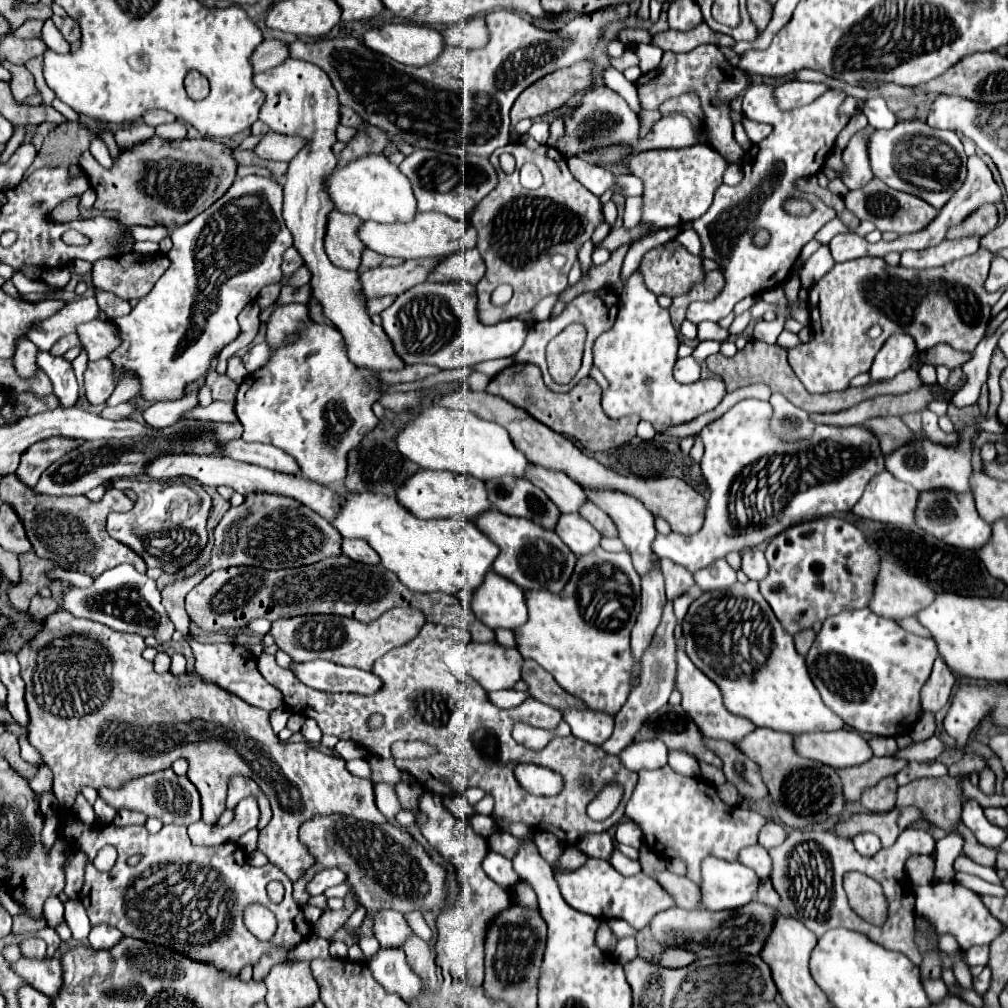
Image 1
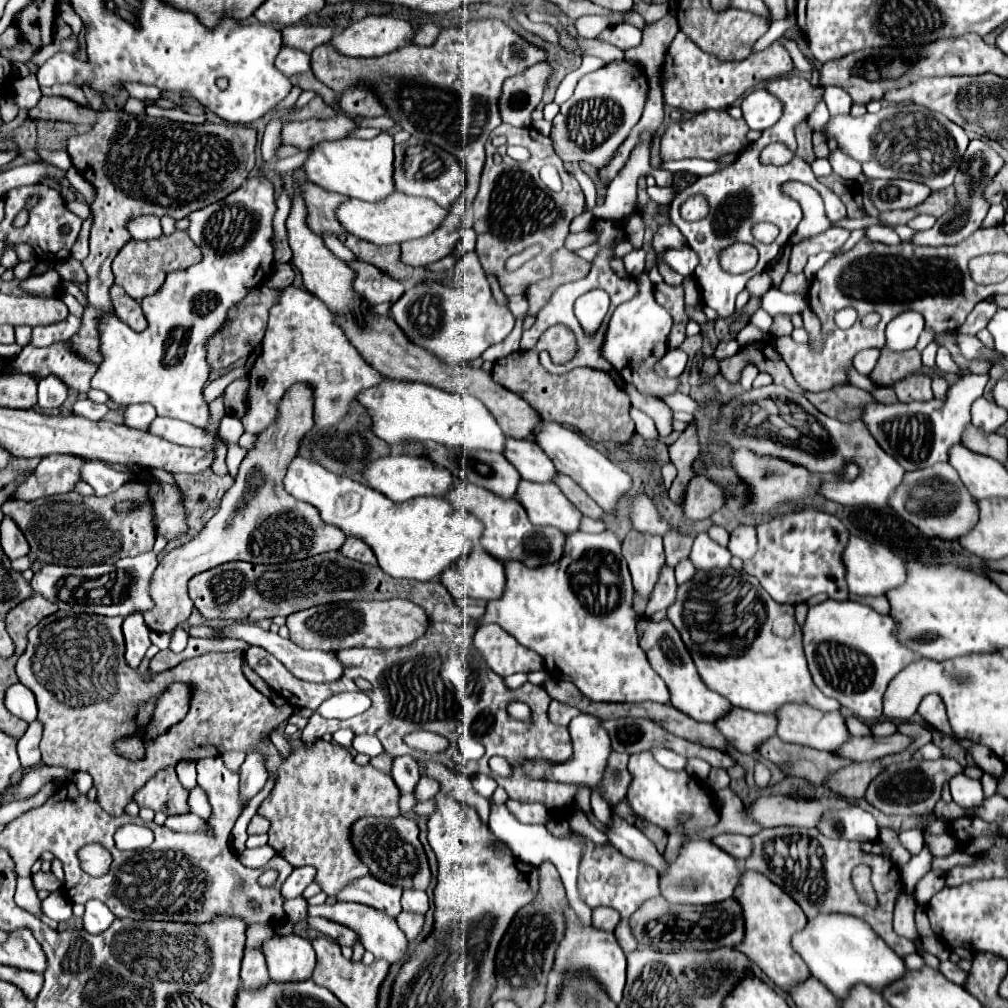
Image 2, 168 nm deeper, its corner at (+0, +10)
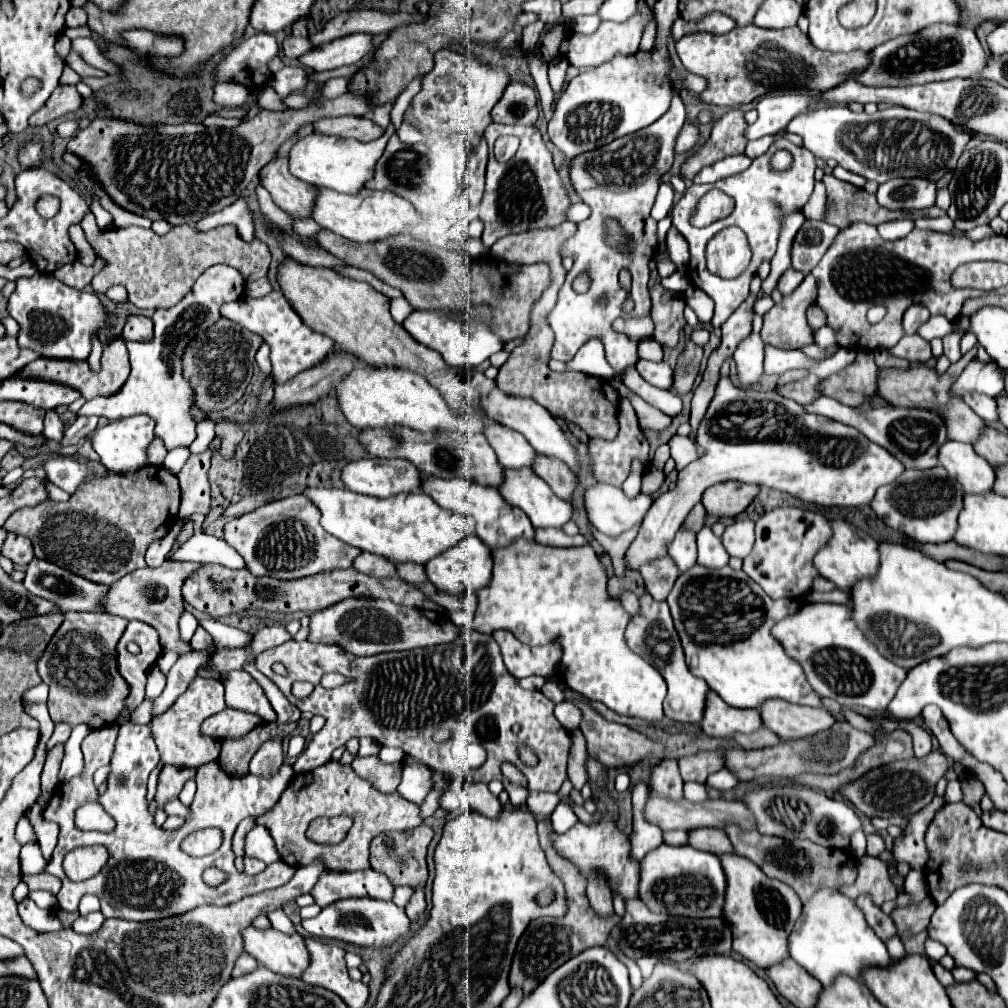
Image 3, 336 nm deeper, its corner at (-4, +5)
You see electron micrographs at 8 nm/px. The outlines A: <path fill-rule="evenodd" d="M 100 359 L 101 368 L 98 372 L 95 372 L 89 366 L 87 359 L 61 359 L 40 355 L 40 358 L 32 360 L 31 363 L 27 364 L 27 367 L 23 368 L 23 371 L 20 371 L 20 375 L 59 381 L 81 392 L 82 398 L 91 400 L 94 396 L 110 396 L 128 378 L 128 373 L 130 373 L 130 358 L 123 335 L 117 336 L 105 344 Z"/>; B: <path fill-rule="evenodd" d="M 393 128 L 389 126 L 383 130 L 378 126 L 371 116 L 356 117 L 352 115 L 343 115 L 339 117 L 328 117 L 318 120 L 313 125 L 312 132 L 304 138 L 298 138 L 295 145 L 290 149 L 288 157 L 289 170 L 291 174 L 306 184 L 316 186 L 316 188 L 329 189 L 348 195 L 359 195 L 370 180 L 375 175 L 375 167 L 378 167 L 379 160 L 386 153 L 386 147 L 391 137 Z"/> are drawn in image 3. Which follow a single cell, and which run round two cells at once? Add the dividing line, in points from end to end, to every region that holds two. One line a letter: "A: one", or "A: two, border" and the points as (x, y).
A: one
B: two, border (384, 130), (379, 137), (369, 141), (312, 131)

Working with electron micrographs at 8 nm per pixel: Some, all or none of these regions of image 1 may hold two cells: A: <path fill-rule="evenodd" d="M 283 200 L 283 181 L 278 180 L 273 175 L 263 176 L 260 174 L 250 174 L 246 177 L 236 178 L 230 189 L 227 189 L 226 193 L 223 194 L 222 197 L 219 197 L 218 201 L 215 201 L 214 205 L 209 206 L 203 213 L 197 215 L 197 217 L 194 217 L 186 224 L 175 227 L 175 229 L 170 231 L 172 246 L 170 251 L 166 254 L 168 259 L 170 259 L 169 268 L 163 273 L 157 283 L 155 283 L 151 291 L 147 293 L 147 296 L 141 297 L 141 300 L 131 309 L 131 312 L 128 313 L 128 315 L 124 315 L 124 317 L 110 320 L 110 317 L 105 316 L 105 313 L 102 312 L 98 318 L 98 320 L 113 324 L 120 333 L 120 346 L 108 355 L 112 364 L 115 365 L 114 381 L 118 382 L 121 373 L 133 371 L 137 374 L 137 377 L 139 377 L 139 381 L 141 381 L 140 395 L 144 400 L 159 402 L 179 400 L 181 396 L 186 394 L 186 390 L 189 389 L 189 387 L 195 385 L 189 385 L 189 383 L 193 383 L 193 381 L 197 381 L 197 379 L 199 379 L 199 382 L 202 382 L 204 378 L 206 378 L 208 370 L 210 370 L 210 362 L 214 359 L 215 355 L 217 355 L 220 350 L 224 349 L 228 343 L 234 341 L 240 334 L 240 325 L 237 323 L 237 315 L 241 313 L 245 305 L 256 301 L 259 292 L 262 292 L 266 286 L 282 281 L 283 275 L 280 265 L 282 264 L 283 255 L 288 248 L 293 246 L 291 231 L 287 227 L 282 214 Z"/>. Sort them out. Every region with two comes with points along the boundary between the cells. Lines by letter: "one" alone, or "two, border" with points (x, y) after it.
A: one

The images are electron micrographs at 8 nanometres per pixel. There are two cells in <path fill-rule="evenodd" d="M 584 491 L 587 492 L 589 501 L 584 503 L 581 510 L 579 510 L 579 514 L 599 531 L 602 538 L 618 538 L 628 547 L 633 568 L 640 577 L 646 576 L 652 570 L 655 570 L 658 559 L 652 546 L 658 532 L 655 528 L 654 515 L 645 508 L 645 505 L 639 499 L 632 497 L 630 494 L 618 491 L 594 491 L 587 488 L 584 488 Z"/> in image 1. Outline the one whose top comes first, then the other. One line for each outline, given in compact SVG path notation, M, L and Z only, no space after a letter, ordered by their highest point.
M584 488L587 492L589 500L595 503L598 507L603 509L604 513L607 513L611 517L612 522L615 522L616 529L623 544L628 547L630 557L633 562L633 568L637 573L642 576L646 576L655 570L658 559L653 552L653 542L657 537L657 529L655 528L654 515L645 508L639 499L632 497L630 494L620 493L618 491L594 491Z
M591 500L584 503L579 510L579 514L587 519L597 531L599 531L602 538L618 538L618 529L616 529L615 522L612 522L611 517L604 513L603 509L592 503Z

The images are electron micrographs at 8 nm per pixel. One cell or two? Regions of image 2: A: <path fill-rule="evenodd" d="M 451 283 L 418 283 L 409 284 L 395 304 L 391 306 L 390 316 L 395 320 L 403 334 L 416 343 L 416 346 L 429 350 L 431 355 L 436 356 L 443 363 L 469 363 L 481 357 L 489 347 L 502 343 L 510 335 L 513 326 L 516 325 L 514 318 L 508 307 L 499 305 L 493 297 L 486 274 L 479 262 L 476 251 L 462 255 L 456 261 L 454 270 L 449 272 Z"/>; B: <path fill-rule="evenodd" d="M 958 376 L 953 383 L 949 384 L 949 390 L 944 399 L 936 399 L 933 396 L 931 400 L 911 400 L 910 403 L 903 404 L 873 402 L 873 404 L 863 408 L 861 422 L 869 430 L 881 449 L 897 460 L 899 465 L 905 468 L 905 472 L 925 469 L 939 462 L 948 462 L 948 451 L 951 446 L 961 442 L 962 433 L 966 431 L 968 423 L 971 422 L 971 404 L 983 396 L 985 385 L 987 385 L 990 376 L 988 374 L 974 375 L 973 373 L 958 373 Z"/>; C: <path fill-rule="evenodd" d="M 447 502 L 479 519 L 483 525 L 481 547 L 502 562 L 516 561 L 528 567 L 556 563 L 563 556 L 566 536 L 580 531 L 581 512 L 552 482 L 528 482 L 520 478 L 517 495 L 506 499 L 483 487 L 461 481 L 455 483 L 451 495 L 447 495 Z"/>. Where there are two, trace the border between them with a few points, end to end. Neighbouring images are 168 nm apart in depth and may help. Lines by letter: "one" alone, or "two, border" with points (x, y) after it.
A: one
B: one
C: two, border (513, 498), (524, 508), (527, 517), (534, 524), (554, 526), (566, 535)

